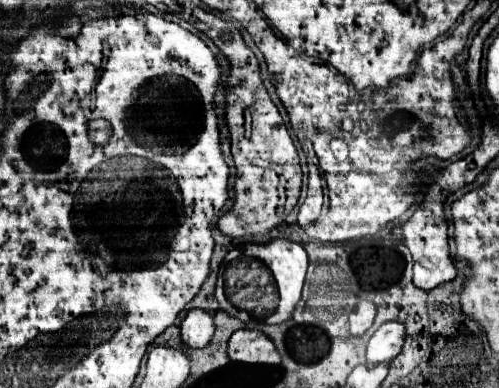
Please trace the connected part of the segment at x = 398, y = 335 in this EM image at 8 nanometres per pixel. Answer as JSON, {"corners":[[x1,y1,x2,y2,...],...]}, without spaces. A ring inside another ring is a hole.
{"corners":[[387,321,383,323,373,337,367,343,367,365,377,365,377,363,391,363,405,339,405,327,397,321]]}

